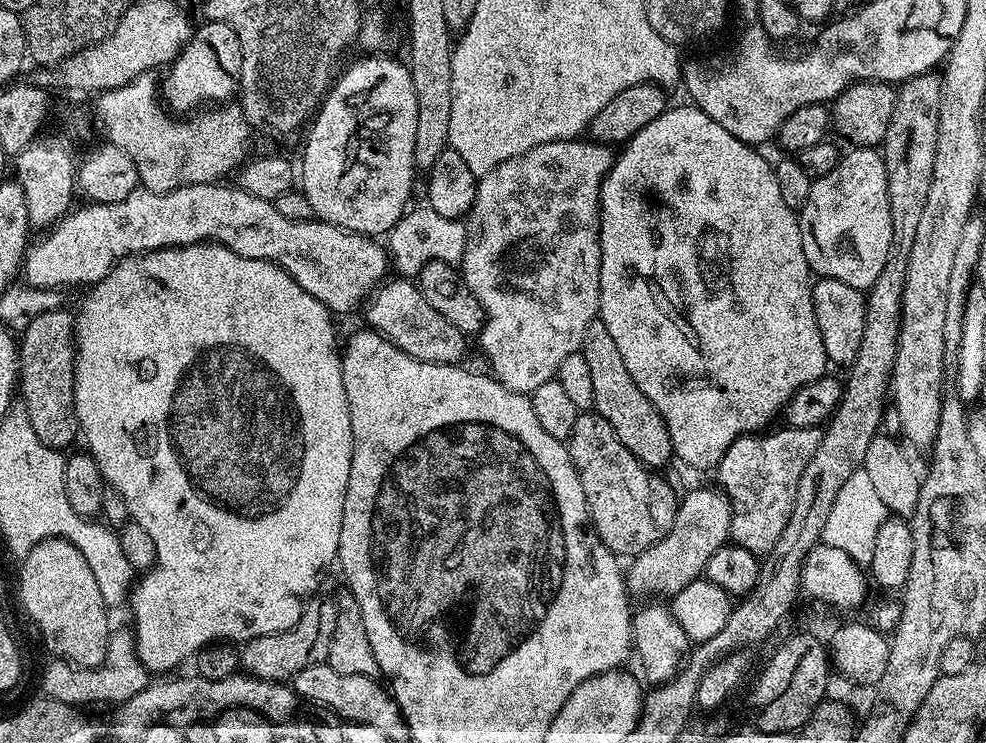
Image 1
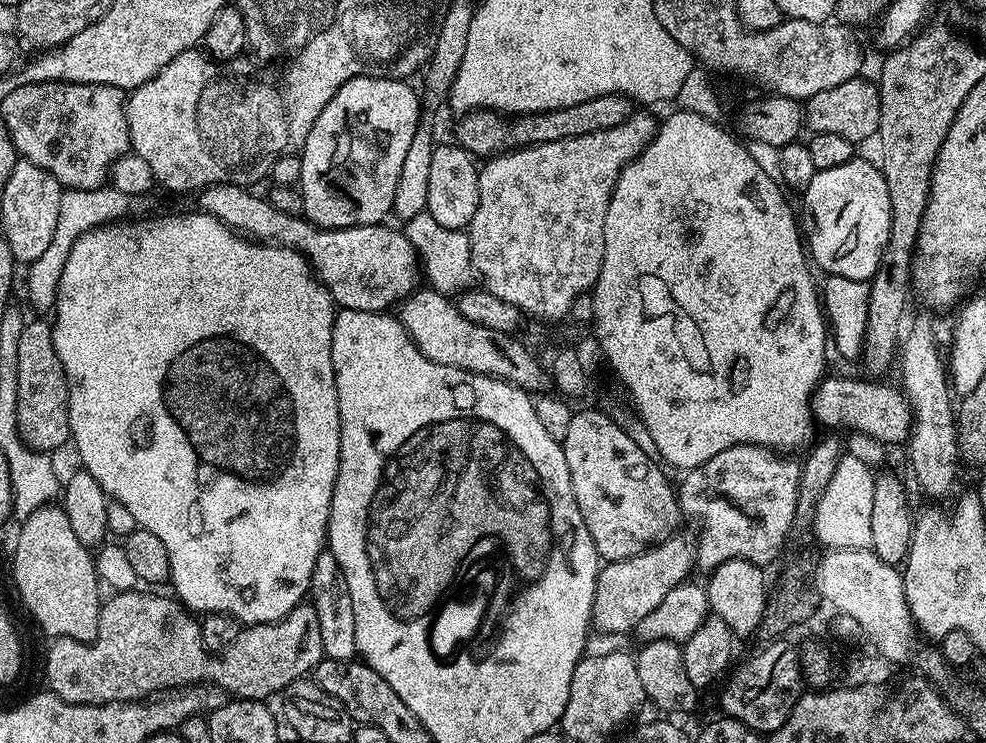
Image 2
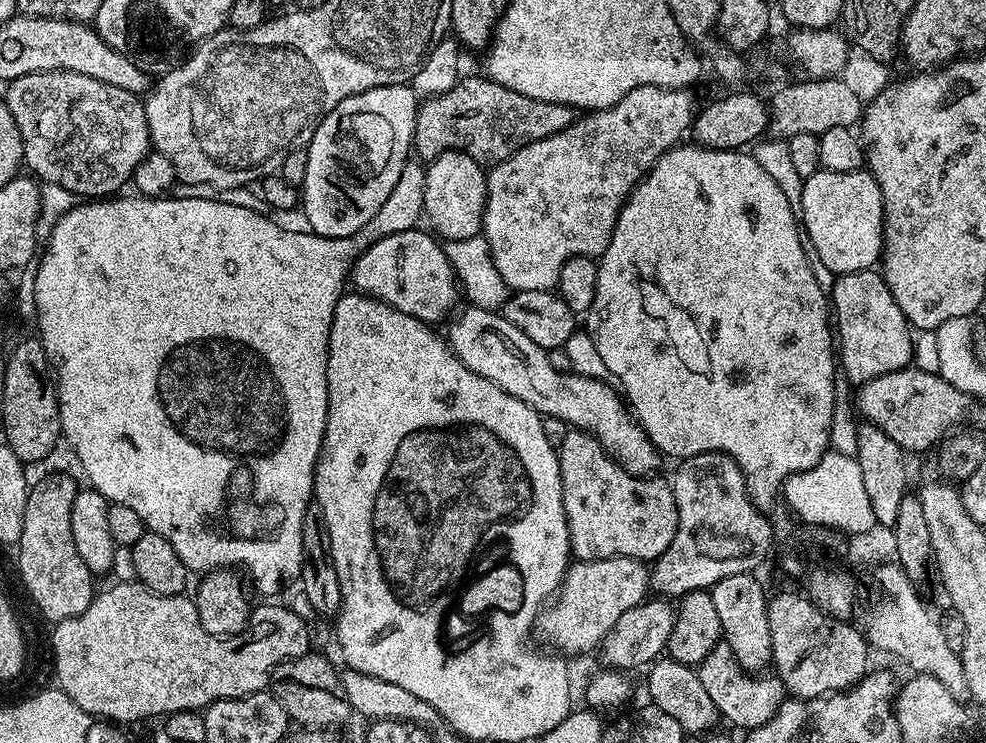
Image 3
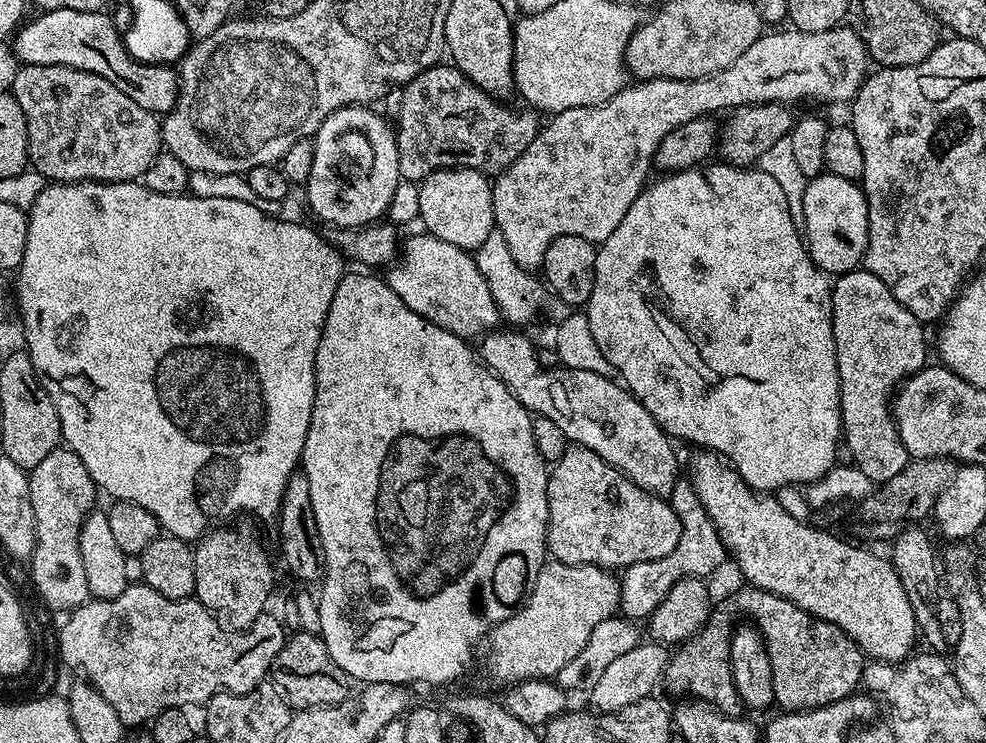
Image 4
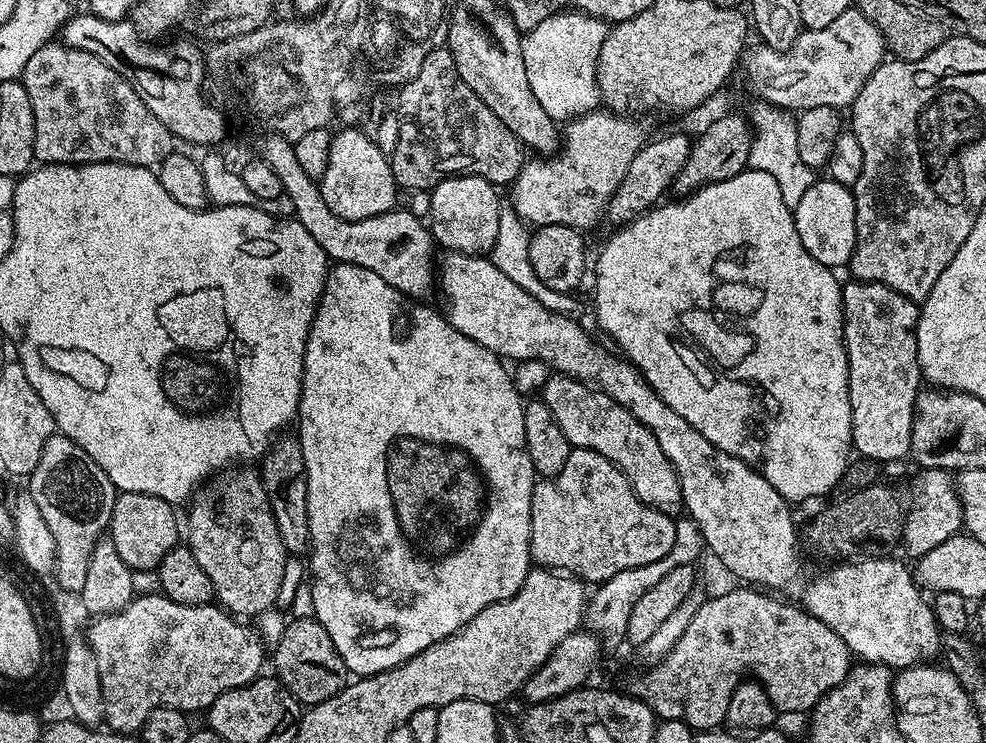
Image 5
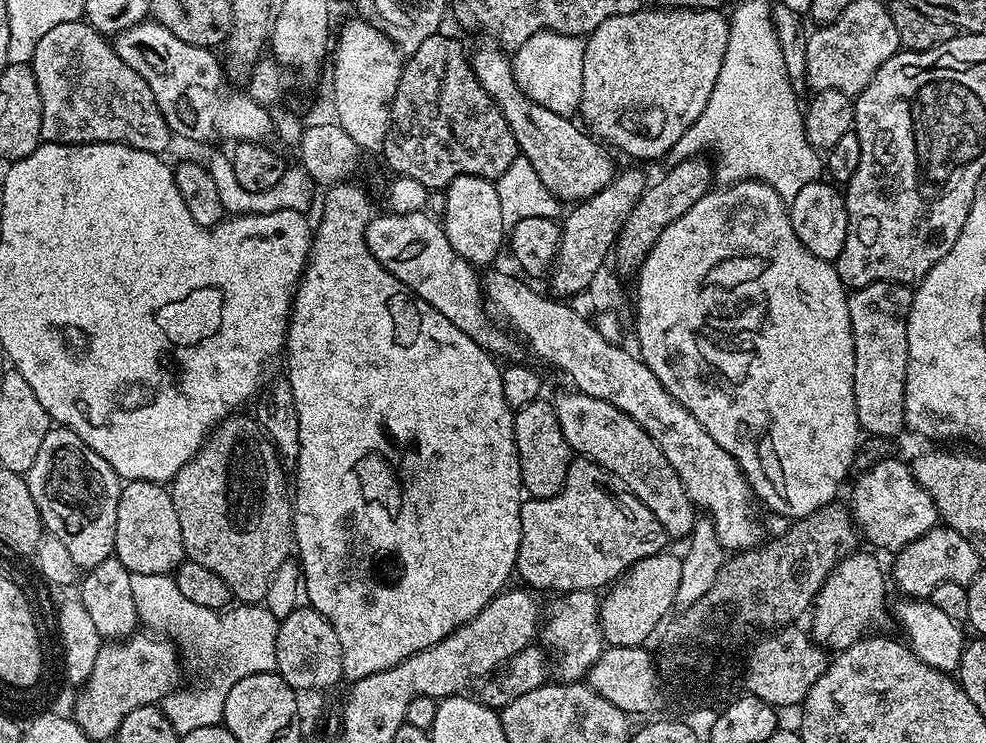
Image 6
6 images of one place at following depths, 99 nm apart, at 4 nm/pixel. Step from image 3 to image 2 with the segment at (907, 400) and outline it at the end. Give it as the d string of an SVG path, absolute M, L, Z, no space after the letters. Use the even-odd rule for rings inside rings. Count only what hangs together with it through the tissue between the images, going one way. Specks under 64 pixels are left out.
M825 375L812 395L812 419L824 430L846 428L849 433L861 432L885 446L903 445L912 431L912 407L908 397L895 383L875 379L851 380L848 376Z

